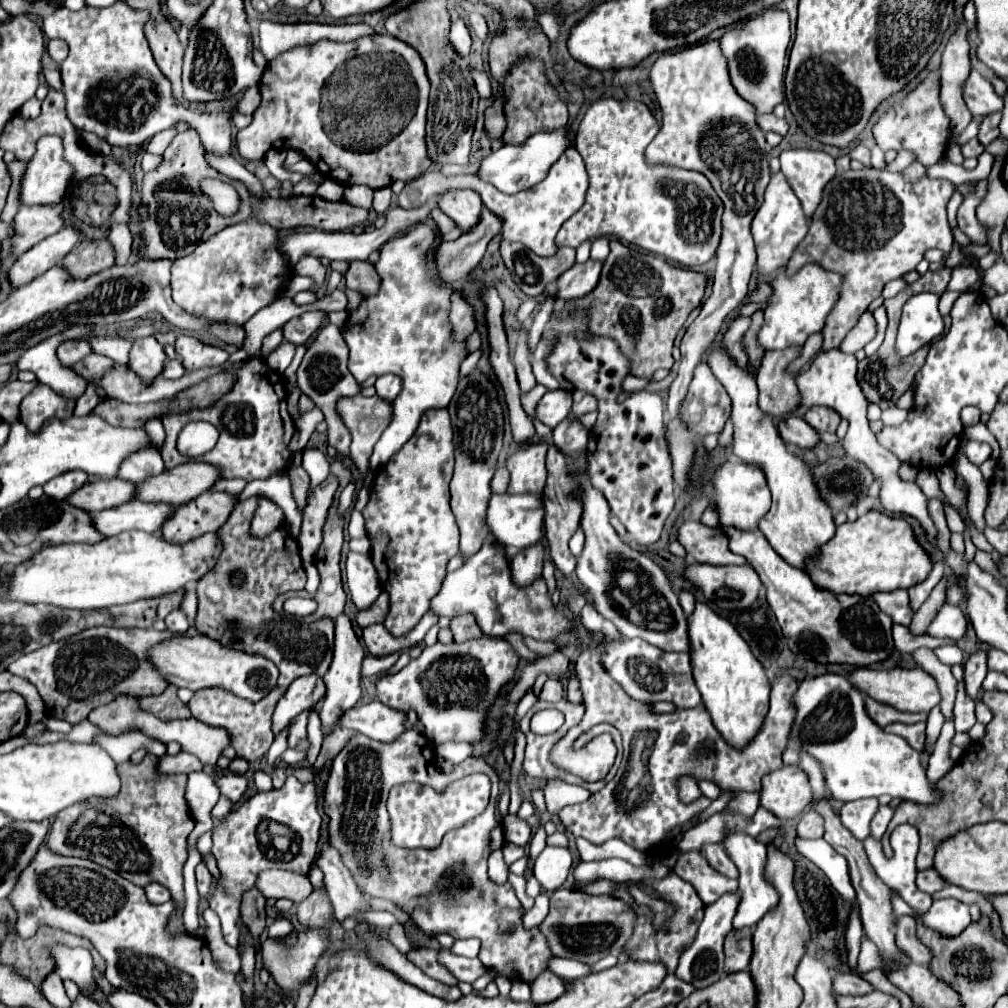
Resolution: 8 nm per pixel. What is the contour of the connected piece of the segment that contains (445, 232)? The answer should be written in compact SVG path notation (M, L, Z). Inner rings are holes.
M434 208L434 210L430 212L430 216L432 216L432 220L438 224L438 228L440 228L440 232L442 232L442 240L456 240L456 238L462 236L462 232L460 232L460 228L456 226L456 222L452 222L452 218L448 218L440 208Z

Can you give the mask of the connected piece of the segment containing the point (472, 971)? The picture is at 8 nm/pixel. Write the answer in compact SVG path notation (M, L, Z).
M440 948L440 954L438 954L440 962L444 962L444 966L448 966L448 970L452 970L452 974L456 974L456 978L460 982L474 982L476 978L480 978L486 970L484 970L484 964L474 958L462 958L462 956L454 956L450 950L444 950Z

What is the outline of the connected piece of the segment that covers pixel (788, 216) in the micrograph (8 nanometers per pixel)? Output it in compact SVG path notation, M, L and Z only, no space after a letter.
M782 172L774 174L766 188L764 202L752 220L752 236L756 242L756 254L758 254L758 262L756 262L758 272L774 274L776 270L784 268L788 264L788 258L792 256L792 250L798 246L798 242L804 238L806 232L808 232L808 218L802 212L800 200L788 186Z

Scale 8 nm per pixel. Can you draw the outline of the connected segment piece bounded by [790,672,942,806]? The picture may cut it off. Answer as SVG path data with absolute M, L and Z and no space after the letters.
M826 672L802 680L794 694L794 702L798 714L790 734L790 748L802 748L820 760L834 800L850 802L886 794L924 806L940 802L942 792L928 780L920 752L912 750L904 738L884 734L884 730L870 720L862 692L844 674Z

